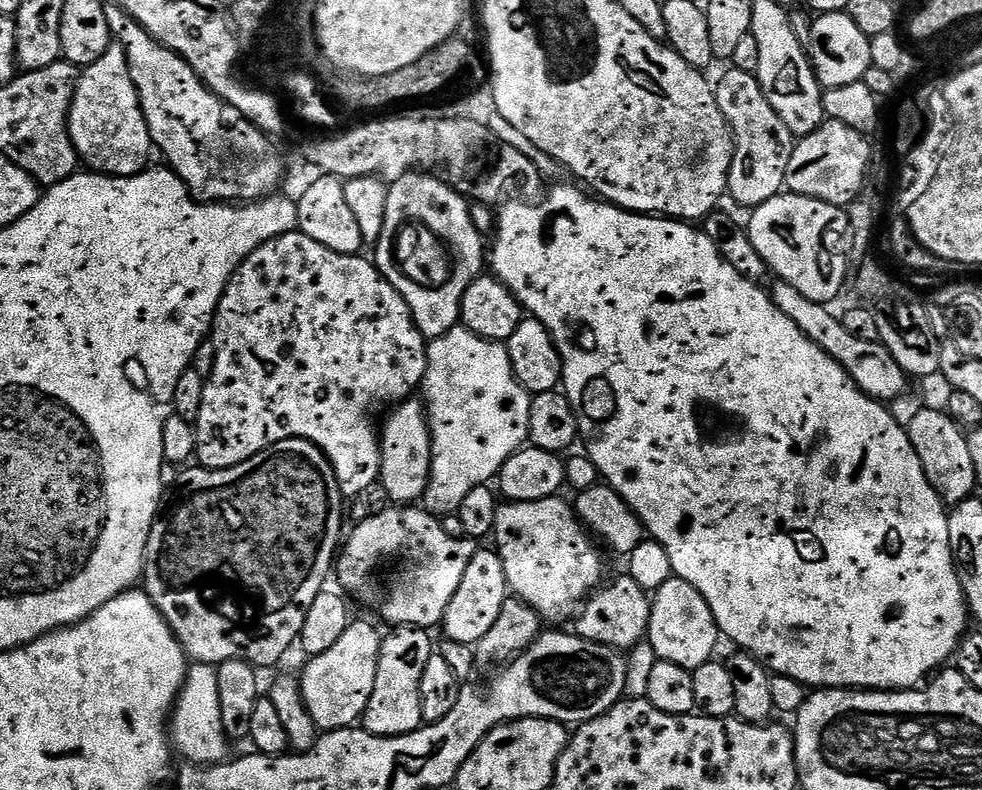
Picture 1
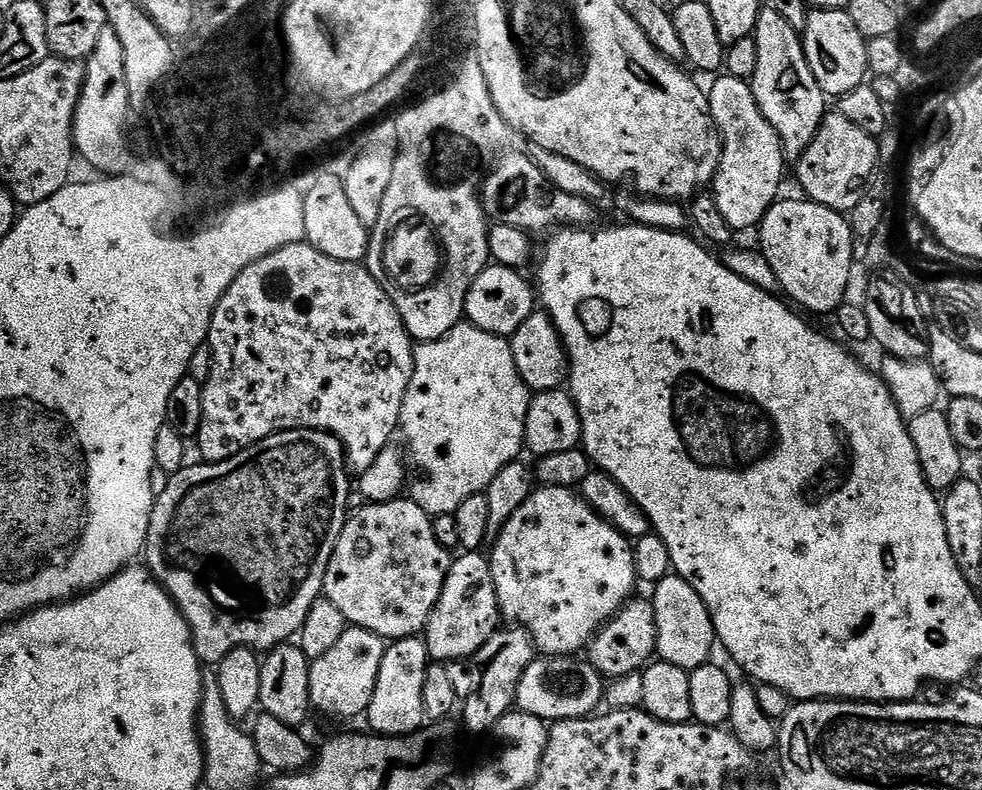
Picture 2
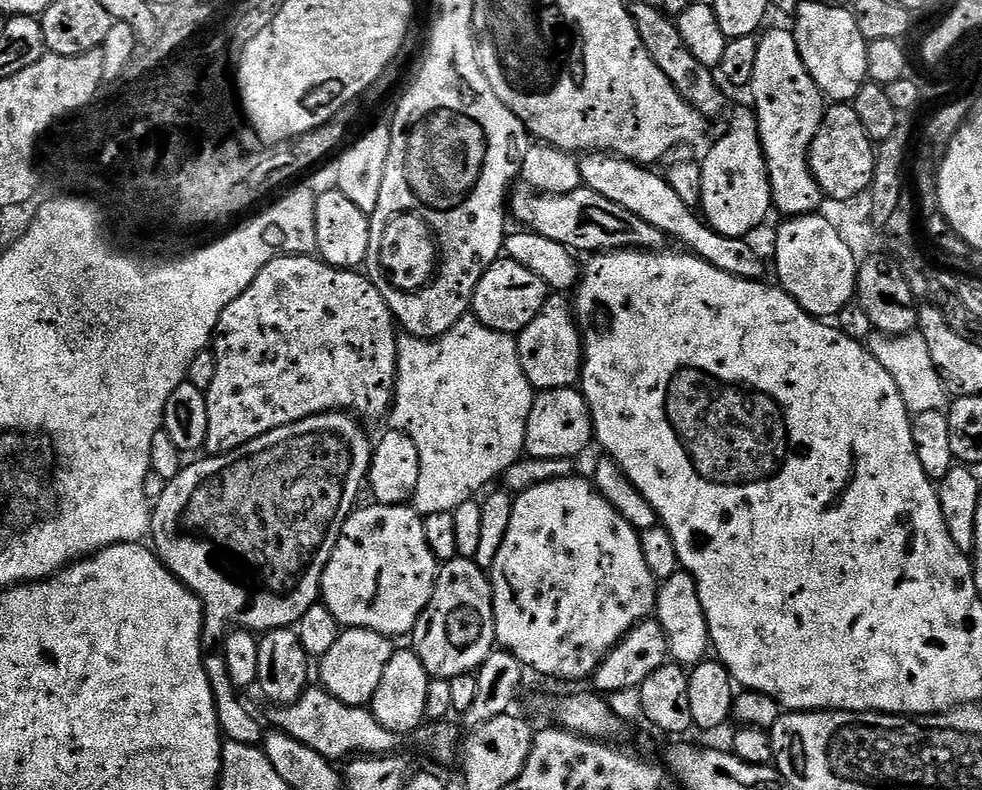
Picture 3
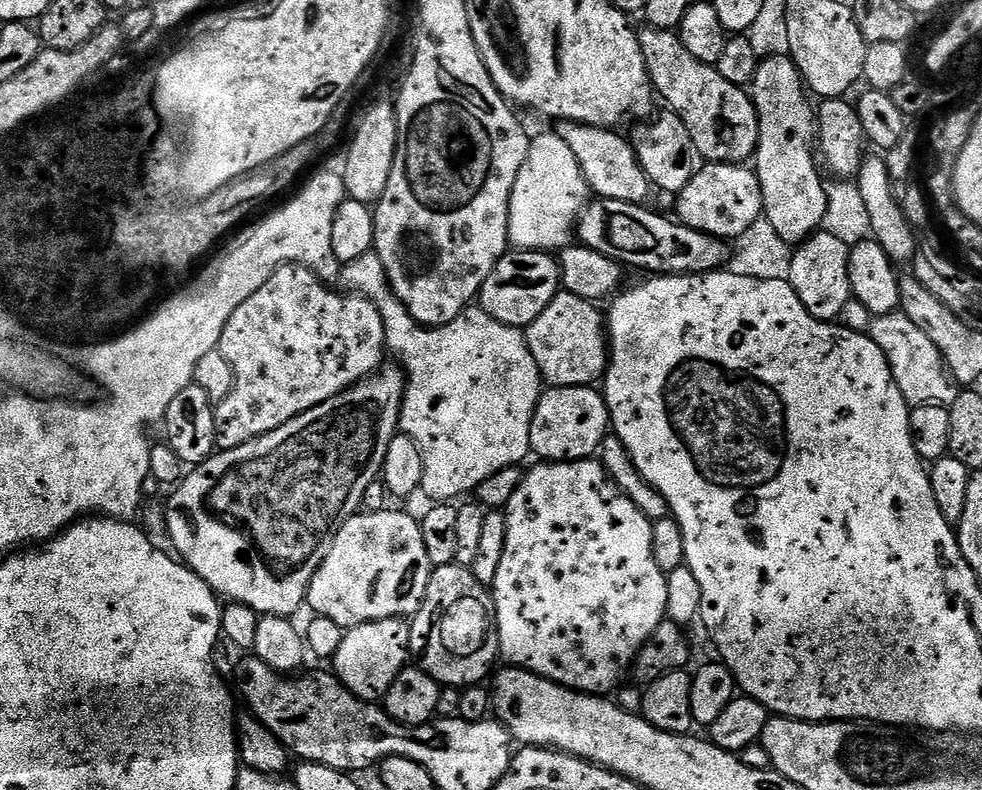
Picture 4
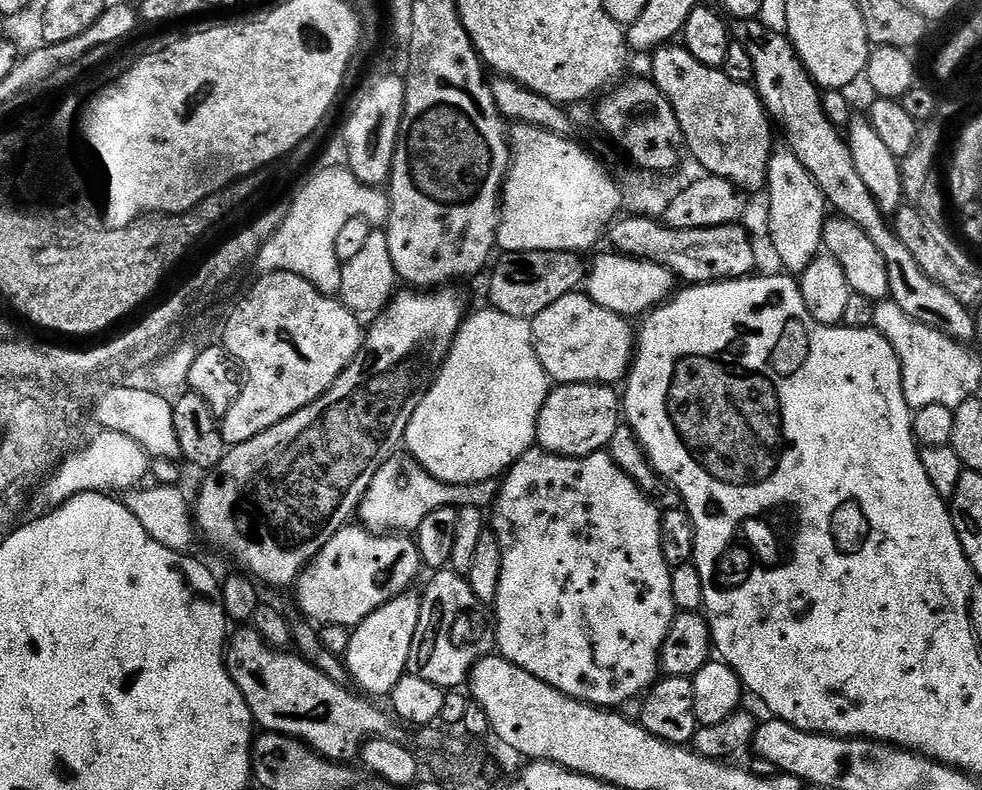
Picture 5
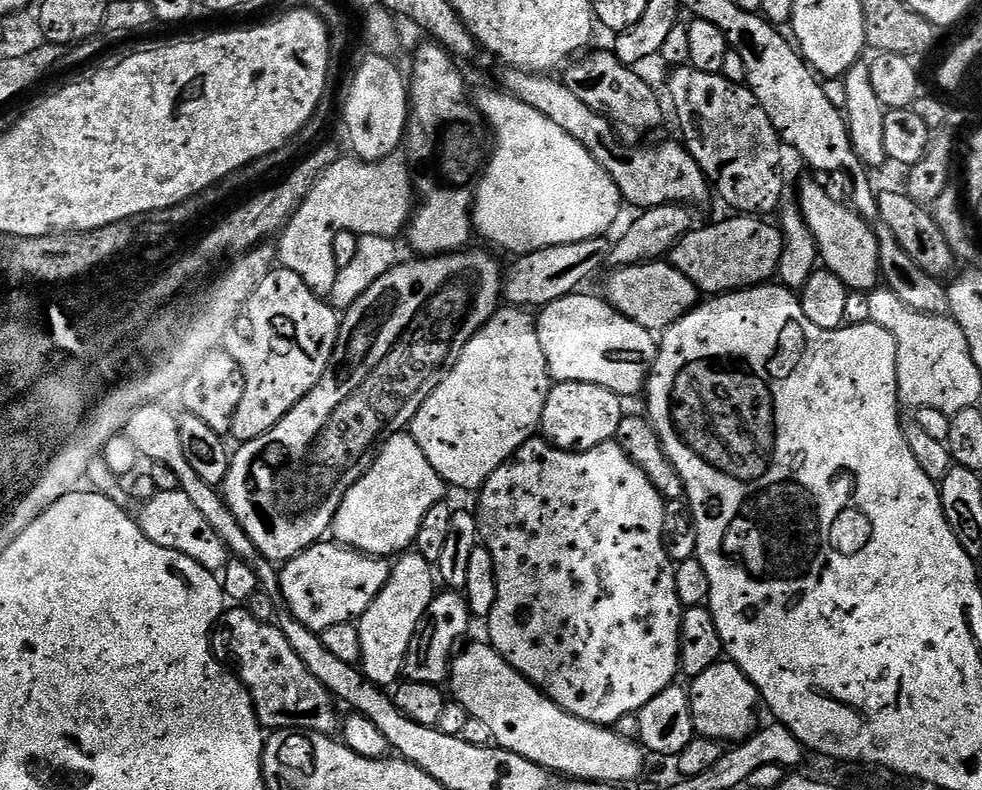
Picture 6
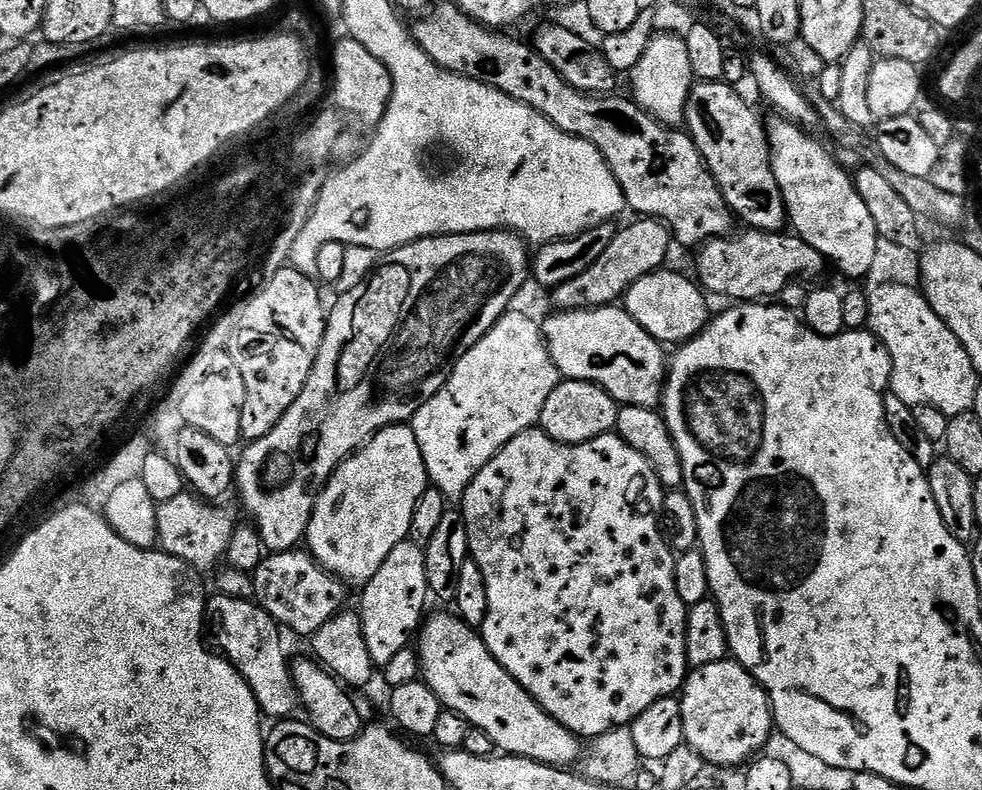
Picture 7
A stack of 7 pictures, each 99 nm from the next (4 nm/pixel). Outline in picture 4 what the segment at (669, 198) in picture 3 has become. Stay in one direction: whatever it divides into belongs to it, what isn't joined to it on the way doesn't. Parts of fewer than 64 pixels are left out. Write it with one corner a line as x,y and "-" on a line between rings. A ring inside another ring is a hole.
565,120
557,123
554,128
555,135
562,138
562,142
566,142
566,146
570,146
570,150
574,150
574,158
578,158
578,166
580,173
584,176
589,189
599,199
617,200
618,202
643,205
645,203
648,192
650,193
650,185
646,174
642,170
642,166
638,162
638,158
634,154
631,143
627,139
624,140
619,136
619,131
611,128
595,128
589,124
582,124
575,120

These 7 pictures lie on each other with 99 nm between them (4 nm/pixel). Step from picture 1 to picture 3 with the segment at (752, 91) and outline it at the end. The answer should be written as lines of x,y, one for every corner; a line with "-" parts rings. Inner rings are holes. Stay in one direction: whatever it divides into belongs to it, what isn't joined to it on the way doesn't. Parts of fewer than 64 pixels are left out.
751,107
736,108
732,112
732,129
708,152
708,157
700,164
702,178
702,198
699,211
705,224
718,234
730,238
745,237
760,224
769,219
768,211
773,211
772,187
768,177
768,166
764,157
764,146
760,141
760,131
756,128
756,118

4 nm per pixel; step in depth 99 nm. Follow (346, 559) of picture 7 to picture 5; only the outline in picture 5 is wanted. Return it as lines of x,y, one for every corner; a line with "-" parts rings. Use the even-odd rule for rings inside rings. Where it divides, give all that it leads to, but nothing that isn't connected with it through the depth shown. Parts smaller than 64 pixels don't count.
392,454
385,459
380,468
374,474
366,494
360,499
358,509
358,520
363,527
370,532
381,534
412,534
418,526
422,526
422,518
430,514
433,510
442,510
443,508
478,508
481,510
491,509
492,503
498,498
500,493
500,480
487,480
486,482
474,482
473,484
443,484
440,480
434,478
424,469
420,463
413,460
407,454

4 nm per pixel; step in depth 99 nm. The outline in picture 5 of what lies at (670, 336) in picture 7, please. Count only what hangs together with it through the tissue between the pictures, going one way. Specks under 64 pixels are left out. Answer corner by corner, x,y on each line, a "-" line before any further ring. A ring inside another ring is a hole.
609,253
600,254
592,264
589,263
584,281
586,295
603,309
625,318
638,318
663,303
675,291
676,277
667,268
625,254

